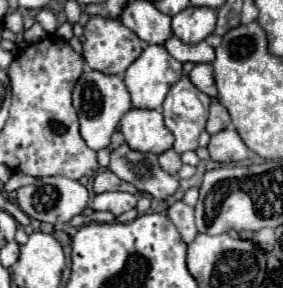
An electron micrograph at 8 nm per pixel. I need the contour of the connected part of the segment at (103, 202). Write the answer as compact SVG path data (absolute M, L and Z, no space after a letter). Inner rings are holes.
M100 193L94 197L92 201L92 209L94 211L110 211L112 215L122 215L130 209L136 207L138 197L130 195L130 193Z

